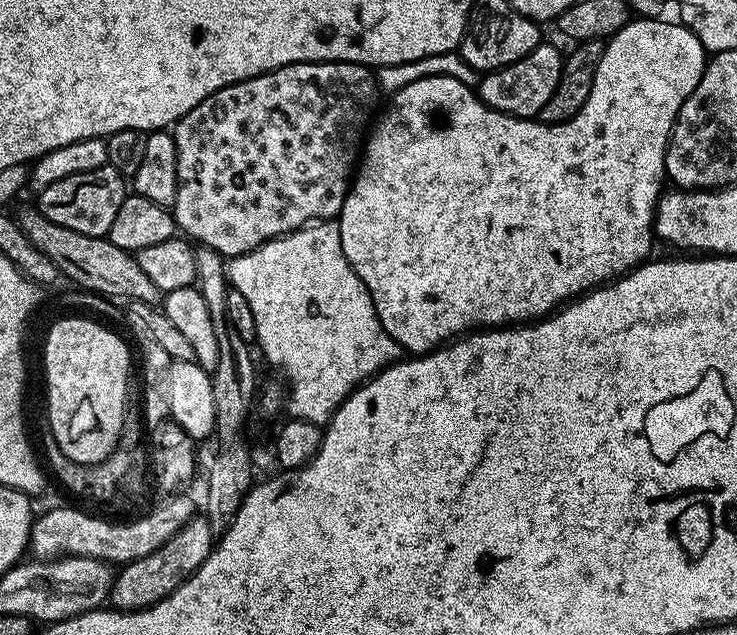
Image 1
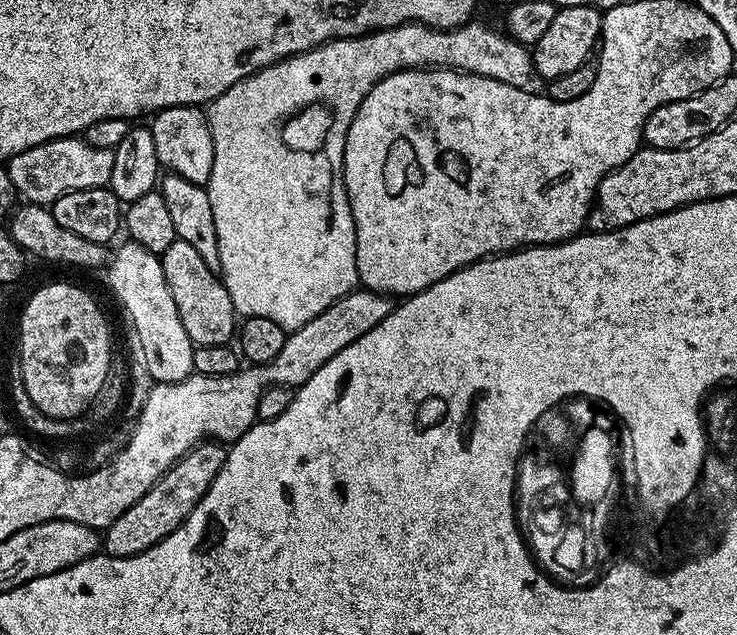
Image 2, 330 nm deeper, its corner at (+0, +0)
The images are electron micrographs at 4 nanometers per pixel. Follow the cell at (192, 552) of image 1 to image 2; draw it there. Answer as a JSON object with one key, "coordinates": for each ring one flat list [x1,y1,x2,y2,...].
{"coordinates":[[220,442,195,444,130,510,126,510,103,533,102,548,109,556,137,556,160,544,194,510,194,506,208,493,210,482,222,470,228,457,228,448]]}

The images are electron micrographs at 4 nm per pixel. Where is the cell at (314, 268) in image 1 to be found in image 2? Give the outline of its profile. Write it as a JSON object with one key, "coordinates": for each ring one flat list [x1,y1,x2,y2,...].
{"coordinates":[[473,18,457,28,431,28,425,24,403,24,393,28,383,28,377,32,367,32,364,36,351,36,341,40,331,40,309,52,300,52,296,56,288,56,285,60,258,70,253,76,247,76,242,82,230,86,218,99,207,105,206,115,210,134,214,138,214,170,210,170,210,178,206,185,210,194,210,207,214,209,214,230,218,230,218,258,220,271,226,290,230,294,230,302,234,302,234,310,241,317,257,316,270,318,270,322,278,322,285,333,306,326,322,310,326,310,338,298,353,291,360,284,358,262,356,261,356,227,350,210,350,202,344,185,344,151,346,150,346,134,350,130,350,122,358,114,358,106,362,106,362,98,370,94,370,90,379,80,395,72,405,72,408,68,452,68,455,72,469,72,482,78,494,78,498,82,506,82,506,86,528,88,534,80,532,53,529,45,520,44,517,40,495,32,486,24,479,24]]}

